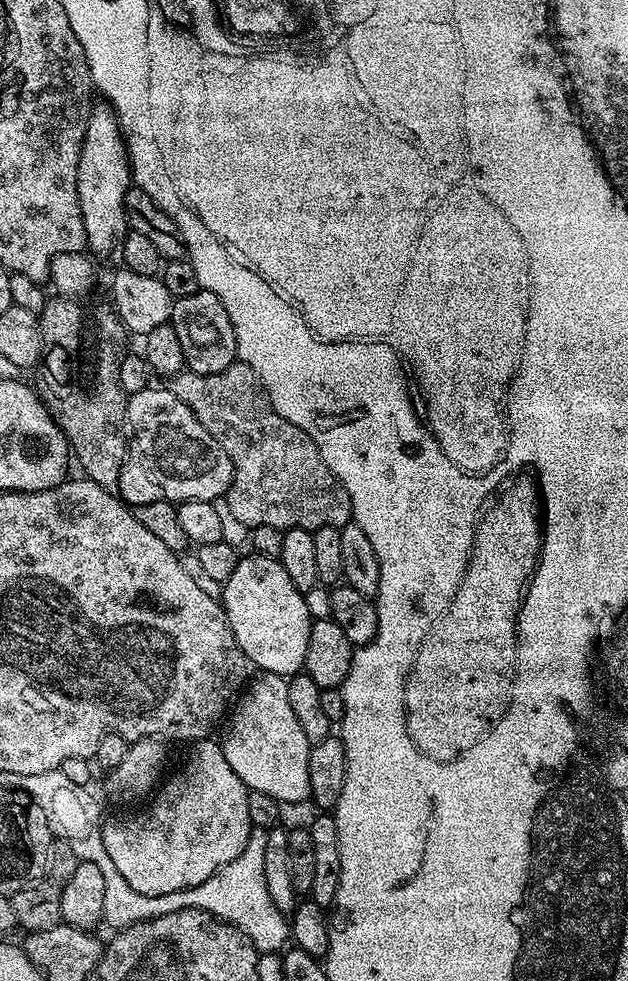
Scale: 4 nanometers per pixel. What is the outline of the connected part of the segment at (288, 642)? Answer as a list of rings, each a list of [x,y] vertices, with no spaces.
[[[241,555],[234,574],[222,585],[222,603],[230,630],[249,665],[257,664],[260,672],[273,672],[285,678],[303,669],[313,622],[304,595],[290,582],[290,574],[286,574],[277,557]]]

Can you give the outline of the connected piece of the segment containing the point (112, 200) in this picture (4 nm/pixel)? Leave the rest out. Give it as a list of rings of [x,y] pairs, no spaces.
[[[97,103],[88,119],[78,162],[78,202],[82,206],[82,222],[86,226],[87,251],[97,265],[123,265],[122,246],[130,231],[124,213],[124,199],[131,184],[132,167],[128,164],[128,147],[124,145],[124,135],[120,129],[118,118],[107,103]]]

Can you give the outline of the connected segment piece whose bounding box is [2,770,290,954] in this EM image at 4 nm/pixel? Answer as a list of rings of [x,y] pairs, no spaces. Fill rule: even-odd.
[[[58,770],[46,774],[6,772],[3,773],[2,780],[7,787],[20,789],[30,798],[34,798],[38,806],[42,806],[42,814],[46,814],[46,822],[55,839],[70,842],[74,854],[78,854],[80,860],[94,862],[94,866],[102,870],[102,879],[106,882],[106,898],[102,901],[103,923],[109,924],[112,930],[128,928],[131,924],[153,920],[162,914],[174,914],[183,908],[197,908],[245,932],[252,939],[257,953],[279,953],[289,943],[289,921],[280,913],[278,906],[274,906],[270,893],[266,890],[266,874],[262,874],[262,854],[266,851],[268,837],[265,829],[253,827],[242,854],[238,854],[234,862],[219,868],[213,876],[206,878],[206,882],[196,888],[187,888],[174,894],[147,896],[138,894],[138,890],[134,890],[130,882],[126,882],[126,878],[122,878],[122,874],[118,874],[118,870],[112,867],[110,854],[106,854],[106,842],[102,842],[104,825],[102,815],[100,816],[100,804],[92,797],[91,787],[70,782],[70,778],[66,778],[66,774]]]

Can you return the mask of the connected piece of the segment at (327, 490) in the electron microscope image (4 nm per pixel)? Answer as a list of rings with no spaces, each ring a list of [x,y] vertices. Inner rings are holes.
[[[239,362],[226,366],[226,370],[222,370],[218,374],[198,374],[197,372],[183,371],[177,376],[171,377],[170,387],[187,408],[192,411],[194,418],[198,418],[198,422],[202,422],[202,426],[206,426],[206,430],[210,430],[210,434],[214,434],[214,438],[222,446],[222,450],[226,450],[226,454],[232,463],[232,484],[228,487],[226,493],[226,507],[230,510],[230,514],[236,515],[238,522],[242,522],[249,528],[257,528],[258,526],[274,526],[281,530],[289,528],[307,528],[315,530],[317,528],[343,528],[345,524],[352,520],[352,503],[350,502],[350,494],[346,494],[346,490],[342,486],[342,482],[336,475],[332,473],[326,466],[326,462],[322,462],[318,446],[314,446],[314,442],[302,430],[298,430],[298,426],[294,426],[294,422],[286,422],[286,418],[282,418],[280,412],[276,412],[272,408],[272,403],[268,400],[263,386],[260,384],[260,377],[250,367]]]

